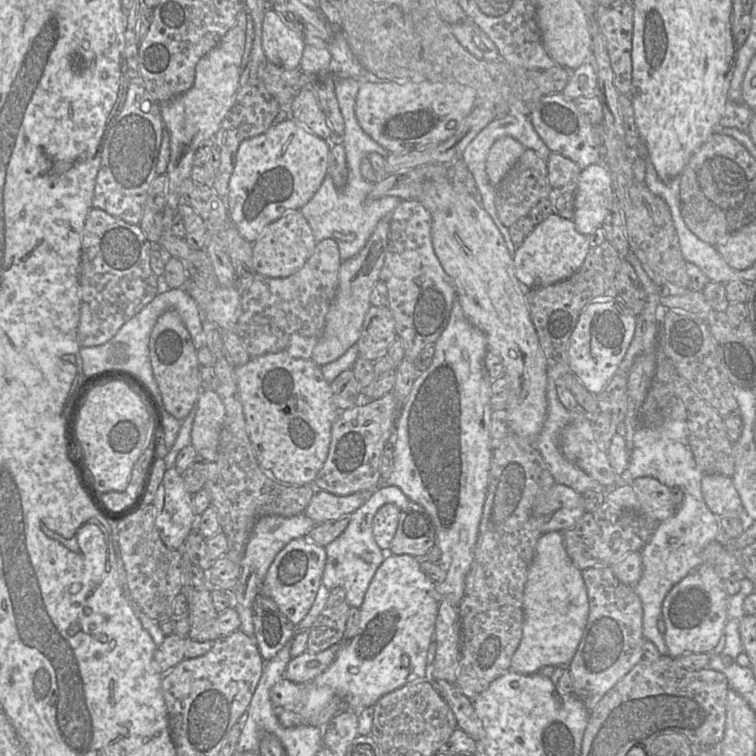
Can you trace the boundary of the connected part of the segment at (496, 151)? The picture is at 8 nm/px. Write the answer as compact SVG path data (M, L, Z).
M510 136L500 137L492 144L486 159L486 173L493 186L499 185L525 149L519 141Z

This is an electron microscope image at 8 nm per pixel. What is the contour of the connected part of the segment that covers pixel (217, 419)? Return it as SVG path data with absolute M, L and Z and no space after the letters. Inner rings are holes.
M201 390L191 430L191 445L198 459L216 462L220 431L224 423L225 407L214 390Z

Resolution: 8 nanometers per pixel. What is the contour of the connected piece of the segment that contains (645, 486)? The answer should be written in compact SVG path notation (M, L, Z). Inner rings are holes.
M633 478L630 485L633 487L642 510L658 522L668 519L676 512L677 508L672 501L670 488L657 479Z

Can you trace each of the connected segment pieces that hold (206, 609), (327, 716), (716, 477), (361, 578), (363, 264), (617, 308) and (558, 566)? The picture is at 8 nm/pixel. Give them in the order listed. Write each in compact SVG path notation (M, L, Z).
M186 587L181 593L185 594L188 604L190 630L188 638L195 642L215 641L219 636L214 631L214 623L218 613L211 599L211 588L196 590Z
M329 688L311 691L309 700L297 709L276 709L277 717L286 728L300 725L324 728L336 715L346 710L345 702Z
M704 474L701 480L701 491L707 507L717 517L739 514L746 525L752 524L753 520L747 516L742 507L732 477L722 474Z
M381 484L373 490L370 497L357 508L349 517L349 523L345 530L324 548L326 551L326 563L322 576L322 585L333 590L342 587L345 590L345 602L350 607L360 608L363 603L368 586L384 559L392 552L381 550L373 536L373 518L381 506L392 503L399 509L403 509L410 502L404 492L394 485Z
M389 218L381 219L360 252L342 261L336 296L326 314L323 331L310 358L317 365L323 366L338 359L358 341L366 313L371 306L370 295L384 263L389 234Z
M619 299L591 302L579 315L569 340L568 365L592 394L599 394L615 375L633 340L636 316Z
M563 532L543 533L536 545L535 555L528 569L523 594L524 621L522 637L511 659L511 670L520 674L538 674L544 666L566 667L571 663L581 641L589 614L587 589L578 569L566 552Z

